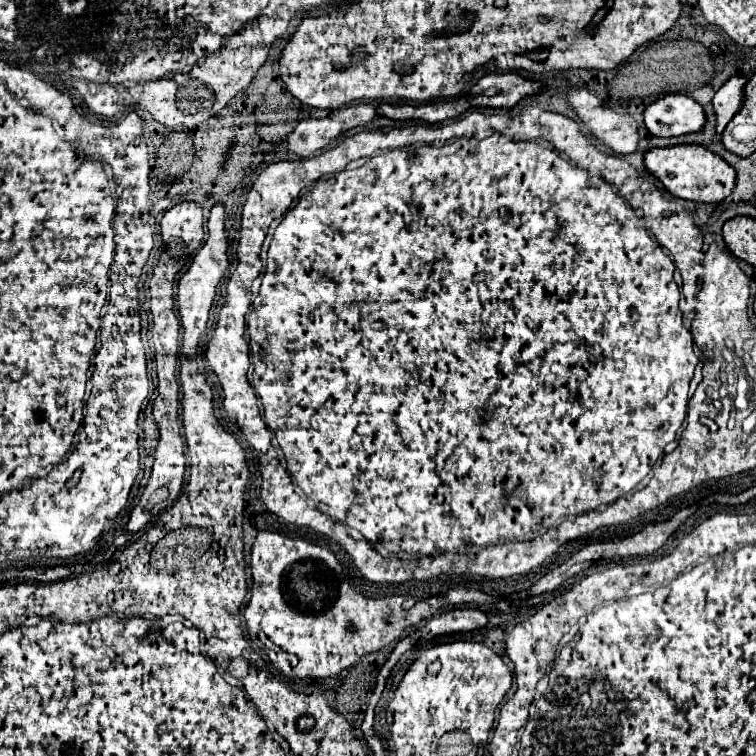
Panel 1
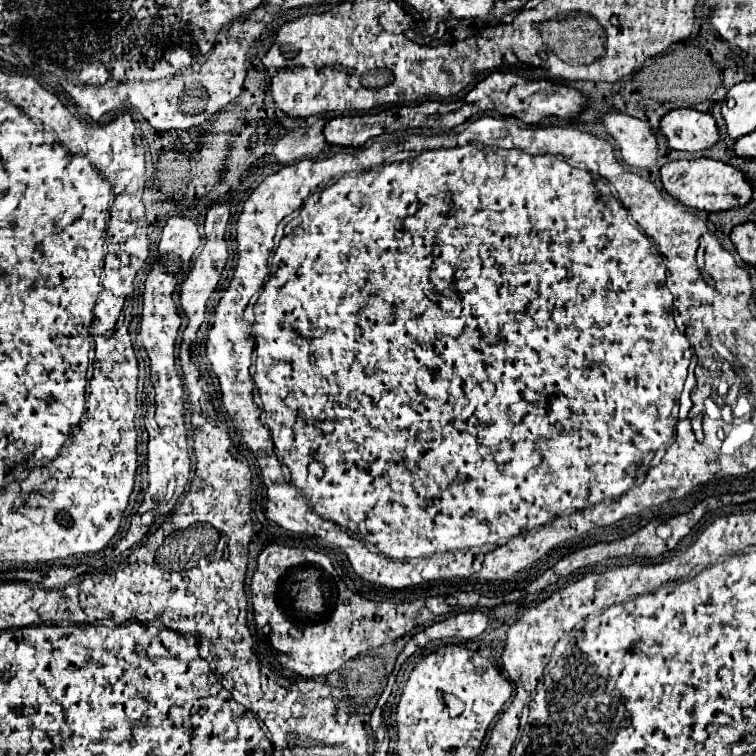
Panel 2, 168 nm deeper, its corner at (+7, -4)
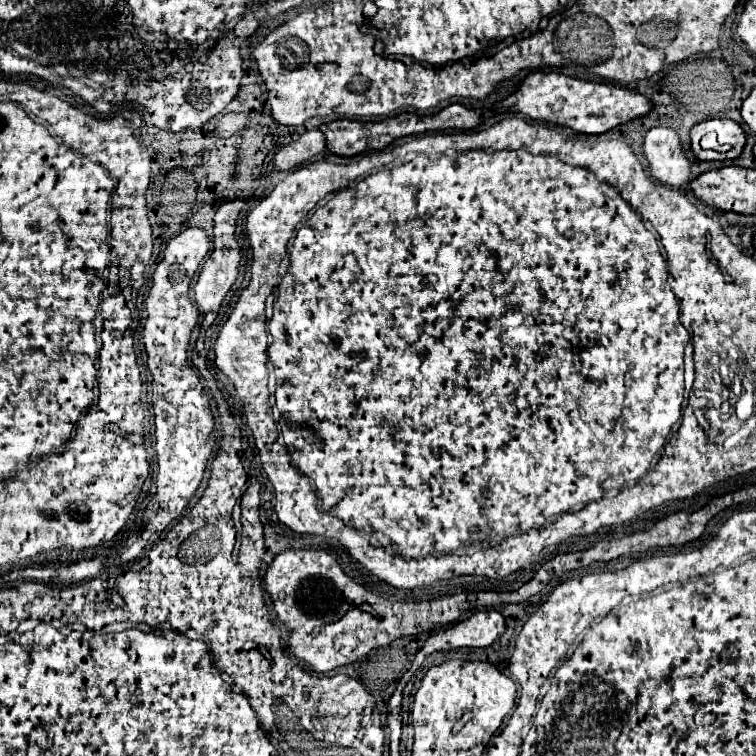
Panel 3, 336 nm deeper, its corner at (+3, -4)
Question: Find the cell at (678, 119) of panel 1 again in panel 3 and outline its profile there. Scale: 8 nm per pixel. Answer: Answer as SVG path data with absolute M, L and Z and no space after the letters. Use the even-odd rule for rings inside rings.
M707 119L707 121L701 121L697 125L691 127L691 151L695 153L697 159L703 159L703 161L713 161L713 159L735 159L737 155L741 155L741 149L745 145L745 133L743 129L731 121L731 119ZM709 131L715 131L717 133L717 139L719 143L727 143L731 145L731 149L727 153L719 153L719 151L711 151L711 149L701 149L699 147L699 141L705 133Z

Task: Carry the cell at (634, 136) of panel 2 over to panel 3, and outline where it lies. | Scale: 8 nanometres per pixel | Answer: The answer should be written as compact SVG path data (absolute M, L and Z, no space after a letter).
M651 127L645 131L643 155L649 163L649 173L665 185L683 187L693 179L681 141L669 127Z

